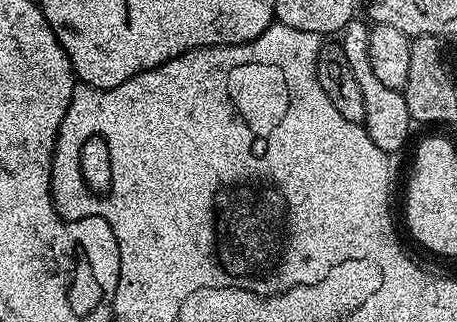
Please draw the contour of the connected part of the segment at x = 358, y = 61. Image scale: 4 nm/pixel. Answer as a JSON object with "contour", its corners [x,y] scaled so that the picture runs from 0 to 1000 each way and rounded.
{"contour":[[[777,56],[761,68],[744,102],[744,134],[753,155],[753,180],[761,180],[761,205],[770,205],[770,233],[779,258],[788,264],[788,283],[796,292],[796,394],[801,413],[832,453],[832,466],[869,478],[888,447],[897,422],[902,376],[893,354],[893,317],[886,295],[873,276],[858,267],[840,267],[832,242],[823,242],[814,217],[814,180],[805,180],[805,118],[812,78],[790,56]]]}

